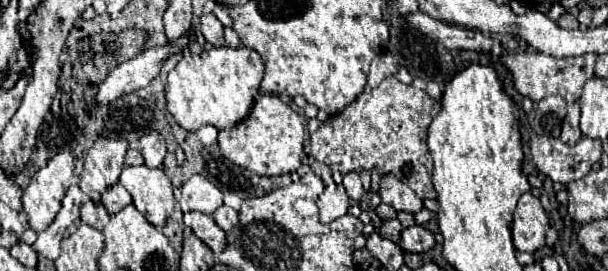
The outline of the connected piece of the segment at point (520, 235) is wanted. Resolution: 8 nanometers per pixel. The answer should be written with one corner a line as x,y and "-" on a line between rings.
531,193
521,195
513,213
513,245
517,251
535,253
545,245
545,233
550,229
550,219
539,198

